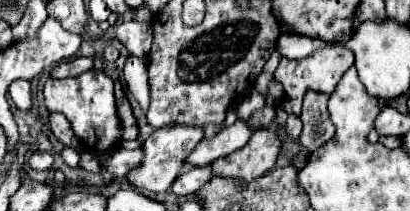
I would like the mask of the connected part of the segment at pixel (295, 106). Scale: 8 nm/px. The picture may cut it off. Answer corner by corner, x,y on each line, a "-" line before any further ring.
330,44
326,48
320,48
316,52
312,52
308,58
302,58
302,60
288,60
288,58
282,58
276,72
274,72
274,78
278,84
282,84
284,88
284,98
280,100
280,106
288,112
288,114
294,114
294,116
300,116
300,108
302,108
302,100
306,96
308,90
314,90
314,92
322,92
322,94
332,94
332,90
336,88
338,80
342,78
342,74
354,64
354,58
352,58
352,50
344,48
344,46
338,46
338,44

